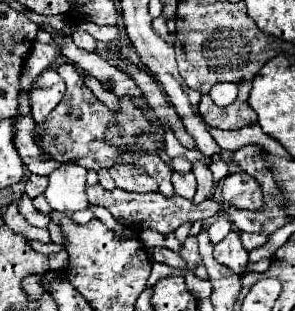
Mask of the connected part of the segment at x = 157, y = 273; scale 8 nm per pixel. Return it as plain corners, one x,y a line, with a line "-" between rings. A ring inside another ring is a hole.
155,262
152,264
151,274
148,278
146,287
154,286
160,279
169,276
182,276
185,277
185,270
180,268
170,268
164,263

